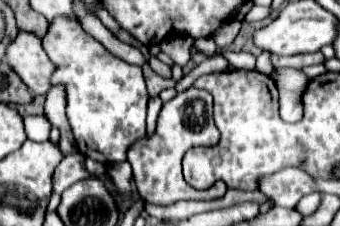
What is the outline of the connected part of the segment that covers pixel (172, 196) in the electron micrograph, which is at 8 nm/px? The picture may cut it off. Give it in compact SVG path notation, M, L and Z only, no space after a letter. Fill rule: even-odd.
M190 87L178 93L172 101L164 103L158 115L156 133L148 139L146 137L138 139L138 143L134 143L128 151L128 161L132 163L132 169L134 169L134 181L136 181L138 193L148 203L158 203L158 205L170 205L170 203L188 201L188 199L210 201L210 199L224 197L226 184L222 180L217 181L214 187L206 191L198 191L190 187L182 175L184 153L196 145L214 145L218 143L218 139L220 139L220 133L212 117L212 95L196 87Z

